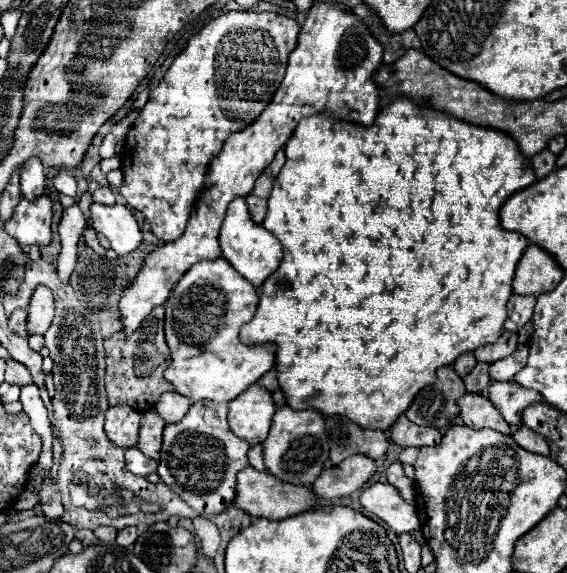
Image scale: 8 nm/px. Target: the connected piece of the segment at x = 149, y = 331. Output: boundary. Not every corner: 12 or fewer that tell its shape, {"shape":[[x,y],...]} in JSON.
{"shape":[[165,310],[105,340],[111,406],[151,410],[173,384]]}

